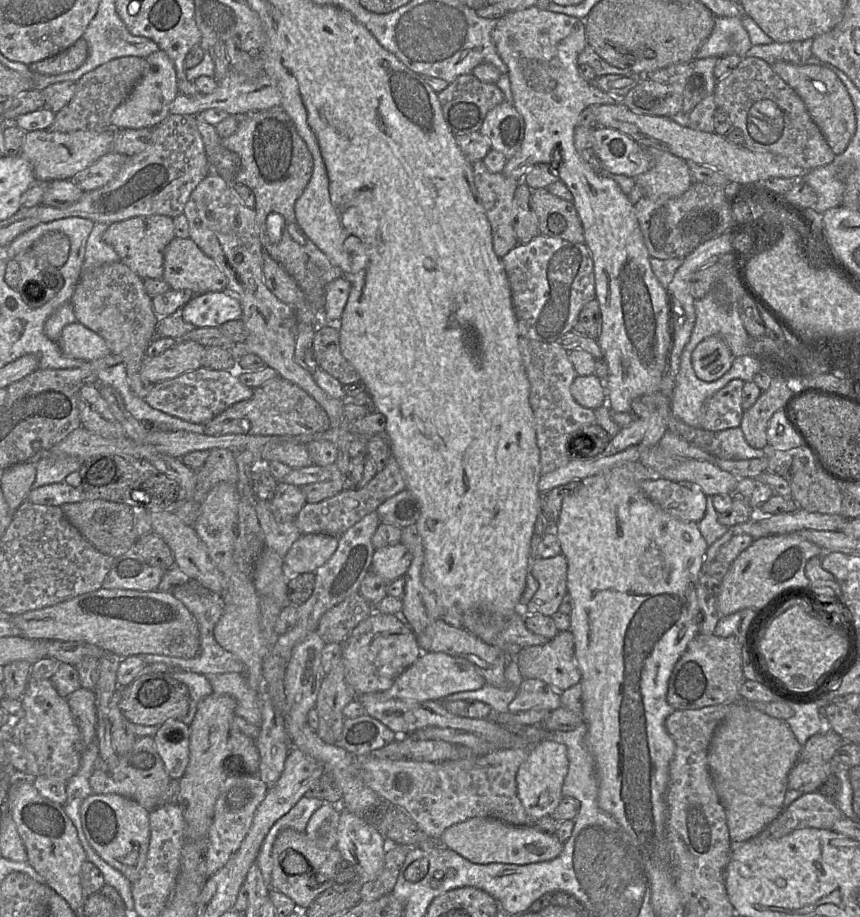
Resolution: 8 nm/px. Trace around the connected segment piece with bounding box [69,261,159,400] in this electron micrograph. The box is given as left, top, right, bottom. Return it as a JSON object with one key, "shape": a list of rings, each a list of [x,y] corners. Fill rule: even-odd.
{"shape":[[[122,261],[104,263],[83,270],[69,302],[81,323],[104,338],[112,354],[122,356],[132,392],[145,399],[154,383],[141,374],[142,364],[150,343],[157,337],[159,317],[155,314],[152,297],[147,293],[144,279]]]}

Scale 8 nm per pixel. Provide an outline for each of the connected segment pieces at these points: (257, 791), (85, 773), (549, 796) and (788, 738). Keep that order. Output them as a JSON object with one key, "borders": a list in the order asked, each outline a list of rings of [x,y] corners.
{"borders":[[[[257,774],[227,775],[216,801],[213,822],[209,829],[208,848],[205,855],[206,878],[210,878],[225,866],[240,848],[267,790],[266,784]]],[[[97,741],[92,742],[81,755],[81,766],[70,778],[66,787],[66,801],[62,805],[68,818],[72,821],[79,836],[78,829],[83,829],[80,817],[82,802],[93,794],[90,778],[94,771],[95,761],[99,756]]],[[[557,738],[542,740],[528,749],[526,760],[516,774],[517,794],[523,804],[530,824],[545,816],[551,816],[563,798],[562,785],[568,772],[567,747]]],[[[742,699],[734,703],[729,703],[730,710],[715,729],[708,749],[709,771],[716,793],[726,814],[729,838],[732,843],[744,842],[758,836],[762,832],[762,830],[767,827],[774,819],[776,819],[777,816],[782,812],[782,810],[784,809],[784,797],[786,791],[788,790],[788,774],[794,767],[794,765],[799,761],[799,756],[802,751],[802,746],[798,743],[786,721],[773,718],[755,709],[751,705],[751,703],[753,702],[747,702]]]]}

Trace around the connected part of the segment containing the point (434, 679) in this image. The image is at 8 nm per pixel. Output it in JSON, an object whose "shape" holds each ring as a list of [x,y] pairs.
{"shape":[[[426,652],[397,677],[393,685],[379,692],[382,698],[411,701],[440,701],[457,692],[477,690],[486,684],[485,678],[465,658],[443,652]]]}

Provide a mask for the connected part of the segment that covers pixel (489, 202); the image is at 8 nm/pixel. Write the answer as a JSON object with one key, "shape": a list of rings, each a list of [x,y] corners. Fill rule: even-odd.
{"shape":[[[483,160],[472,164],[479,197],[491,224],[493,248],[502,259],[518,245],[514,230],[514,194],[519,182],[502,172],[492,173]]]}

